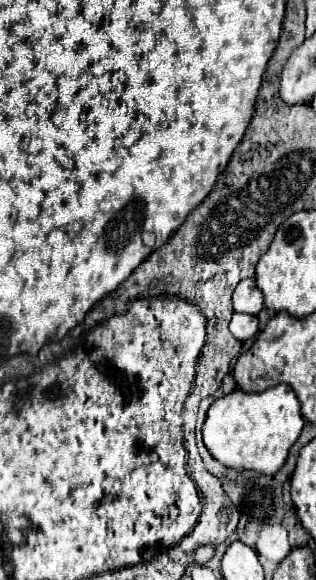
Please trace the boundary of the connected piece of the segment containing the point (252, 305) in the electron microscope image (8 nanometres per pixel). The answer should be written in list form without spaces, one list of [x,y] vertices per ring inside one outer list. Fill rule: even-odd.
[[[254,278],[242,280],[234,290],[234,310],[246,314],[258,314],[262,310],[262,290],[256,286]]]

